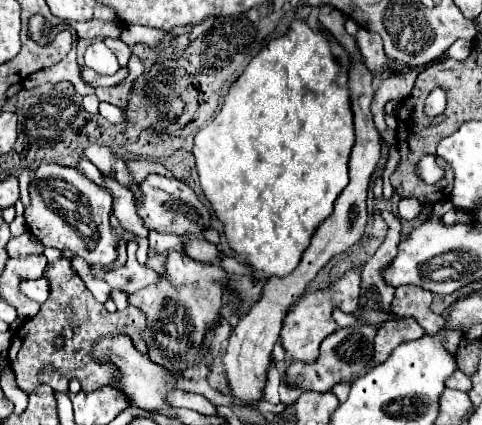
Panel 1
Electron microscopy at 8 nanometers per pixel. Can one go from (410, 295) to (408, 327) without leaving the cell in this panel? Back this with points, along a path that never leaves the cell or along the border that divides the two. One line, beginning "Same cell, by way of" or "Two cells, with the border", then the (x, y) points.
Two cells, with the border (394, 317), (413, 317), (421, 325), (421, 328), (424, 328), (425, 334)

